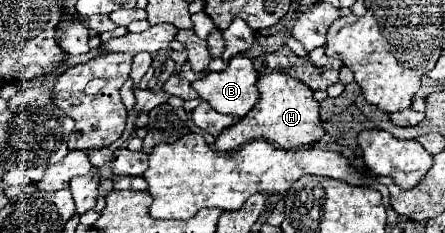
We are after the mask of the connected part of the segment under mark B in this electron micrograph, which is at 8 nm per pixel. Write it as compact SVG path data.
M237 54L231 58L231 62L227 64L225 70L221 72L211 72L201 80L195 80L191 86L199 92L199 96L203 100L207 100L217 112L223 114L233 114L237 118L243 118L257 102L259 102L259 90L257 90L257 78L259 74L255 72L251 60L243 54Z

